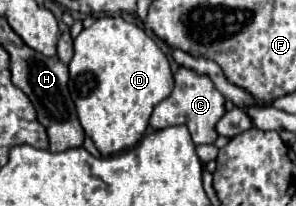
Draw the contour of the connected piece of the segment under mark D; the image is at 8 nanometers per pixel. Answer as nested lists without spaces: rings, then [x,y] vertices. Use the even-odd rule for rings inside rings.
[[[101,16],[93,22],[93,26],[83,28],[75,38],[75,54],[69,62],[69,92],[77,106],[79,122],[85,134],[95,142],[97,150],[103,156],[127,150],[139,142],[143,132],[147,130],[149,116],[153,108],[165,100],[173,90],[173,72],[169,68],[167,56],[155,44],[151,36],[145,34],[143,28],[123,20],[121,16]]]

